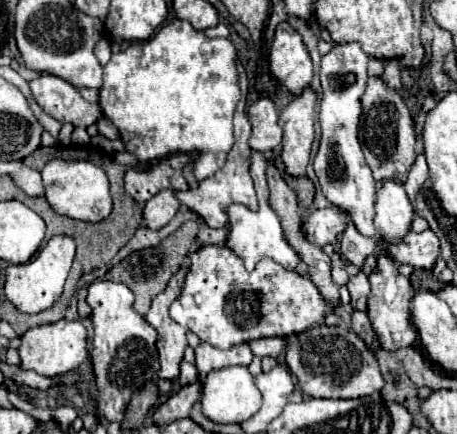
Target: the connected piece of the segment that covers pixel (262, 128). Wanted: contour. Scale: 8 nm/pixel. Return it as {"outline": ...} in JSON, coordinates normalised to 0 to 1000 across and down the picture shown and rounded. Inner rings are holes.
{"outline":[[[567,228],[540,251],[540,270],[549,279],[554,306],[545,320],[549,343],[562,348],[593,348],[615,329],[615,293],[611,293],[611,265],[602,251],[602,237],[593,228]]]}

